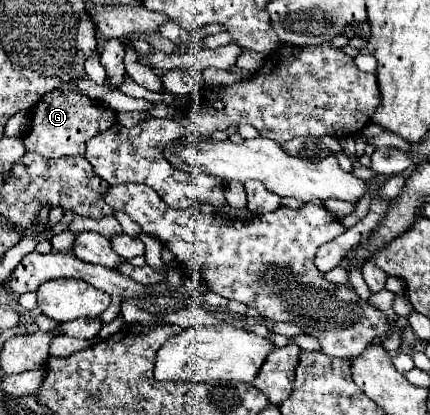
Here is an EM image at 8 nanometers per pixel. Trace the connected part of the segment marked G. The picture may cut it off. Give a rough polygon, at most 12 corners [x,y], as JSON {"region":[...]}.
{"region":[[75,89],[45,93],[31,109],[27,151],[85,155],[117,111]]}

